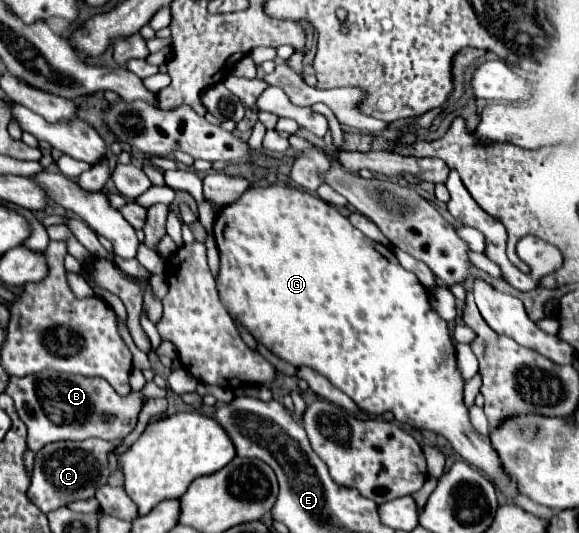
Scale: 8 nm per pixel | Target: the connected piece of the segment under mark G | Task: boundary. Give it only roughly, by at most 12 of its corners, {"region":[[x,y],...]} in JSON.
{"region":[[290,186],[220,208],[216,288],[280,360],[518,494],[448,322]]}

